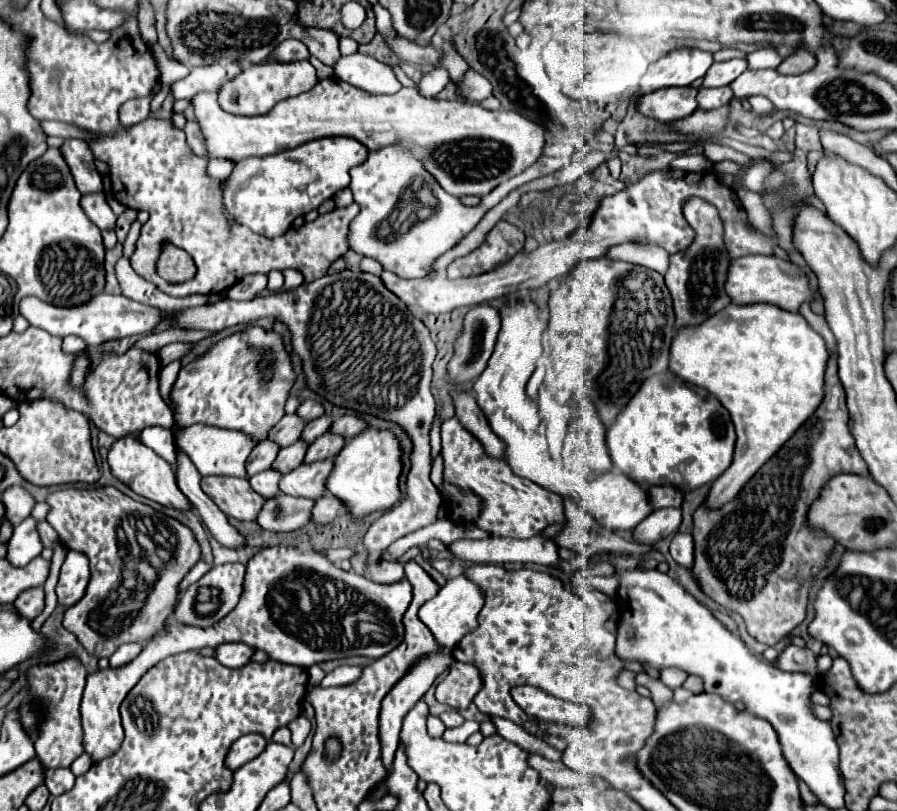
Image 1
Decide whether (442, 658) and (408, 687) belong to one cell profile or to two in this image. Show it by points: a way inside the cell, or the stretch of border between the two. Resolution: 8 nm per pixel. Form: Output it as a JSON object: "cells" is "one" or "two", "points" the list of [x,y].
{"cells":"one","points":[[426,672]]}

